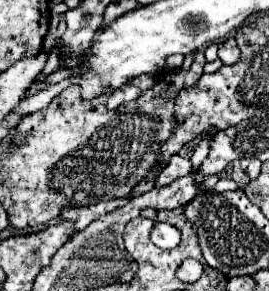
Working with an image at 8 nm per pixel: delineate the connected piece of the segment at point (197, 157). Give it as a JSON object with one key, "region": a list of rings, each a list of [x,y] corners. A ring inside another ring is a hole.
{"region":[[[208,133],[208,135],[206,135],[206,137],[204,137],[200,143],[198,143],[198,147],[194,149],[194,155],[192,155],[192,163],[194,163],[194,167],[200,167],[200,165],[202,165],[202,161],[206,159],[210,139],[212,139],[212,133]]]}

